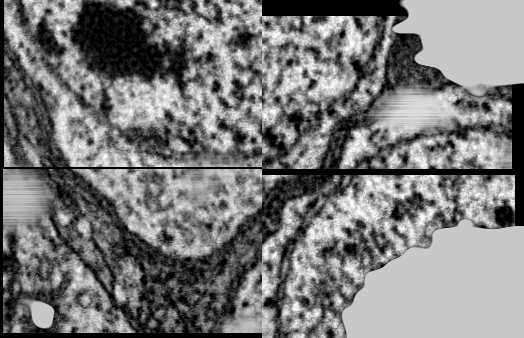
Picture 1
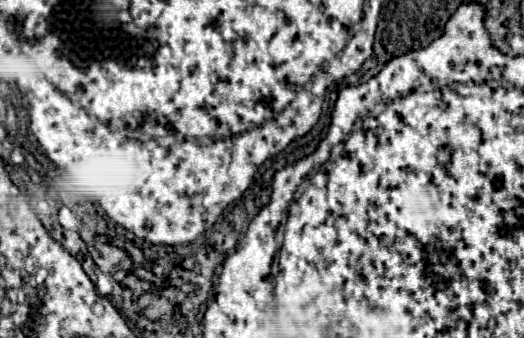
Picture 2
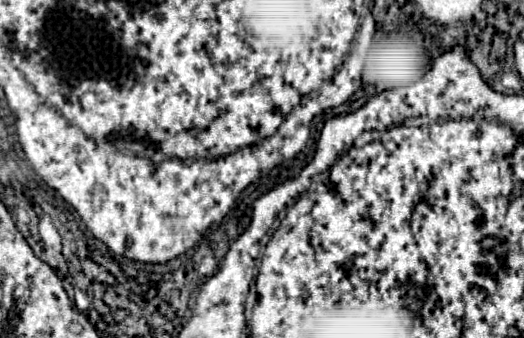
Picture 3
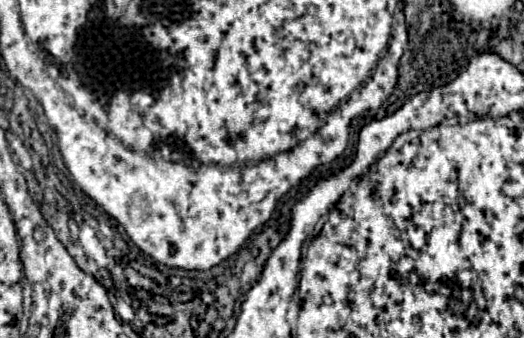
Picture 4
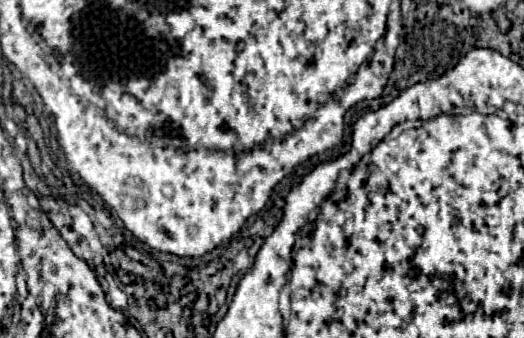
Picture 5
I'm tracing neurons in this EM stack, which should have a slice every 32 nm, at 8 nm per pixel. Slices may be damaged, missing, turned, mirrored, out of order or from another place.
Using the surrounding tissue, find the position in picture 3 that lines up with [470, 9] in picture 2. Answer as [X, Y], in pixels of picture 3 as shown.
[461, 46]

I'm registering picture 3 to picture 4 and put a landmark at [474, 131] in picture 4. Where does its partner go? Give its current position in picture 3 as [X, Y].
[436, 132]

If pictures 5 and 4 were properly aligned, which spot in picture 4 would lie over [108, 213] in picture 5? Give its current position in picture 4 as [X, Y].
[114, 226]

